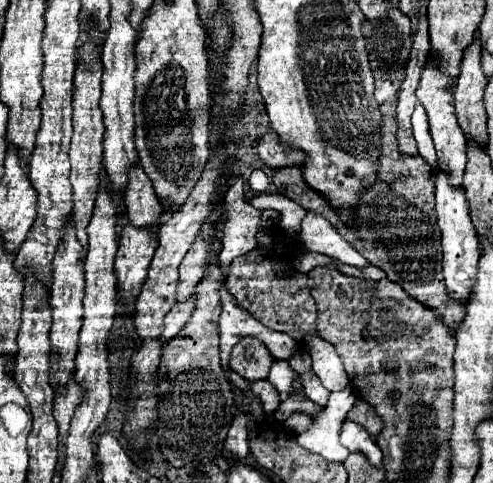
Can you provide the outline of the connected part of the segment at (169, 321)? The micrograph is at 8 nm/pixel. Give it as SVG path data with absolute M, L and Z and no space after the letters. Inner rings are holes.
M194 297L190 301L186 301L186 303L176 303L173 306L172 311L164 318L164 331L162 333L162 339L160 339L163 345L178 335L178 331L190 319L192 311L194 311Z

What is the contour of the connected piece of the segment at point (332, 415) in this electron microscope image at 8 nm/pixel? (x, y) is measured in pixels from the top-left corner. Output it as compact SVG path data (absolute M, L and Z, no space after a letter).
M350 385L344 391L330 393L330 401L326 409L312 417L310 429L298 433L298 443L312 451L322 455L330 461L344 461L348 457L346 447L340 443L340 427L344 423L346 413L356 405L358 391Z

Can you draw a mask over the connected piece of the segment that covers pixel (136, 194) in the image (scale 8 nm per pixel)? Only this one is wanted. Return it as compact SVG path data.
M134 167L130 171L130 183L124 193L124 203L126 203L130 225L146 227L146 229L160 227L162 207L152 189L152 183L150 183L148 175L142 171L142 167Z

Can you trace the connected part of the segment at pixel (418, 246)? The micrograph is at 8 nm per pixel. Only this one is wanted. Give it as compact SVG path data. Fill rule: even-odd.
M384 115L380 173L376 181L378 185L362 193L362 205L356 215L358 229L354 231L346 229L338 213L326 203L326 199L316 191L312 191L300 177L302 177L300 167L280 167L274 171L272 181L278 193L296 201L306 211L326 217L336 227L336 231L356 251L362 253L362 257L370 265L380 267L392 283L398 283L412 299L416 299L424 307L430 307L434 313L438 313L438 317L450 329L450 333L456 333L458 323L462 323L462 315L466 313L466 307L452 301L446 293L446 285L442 277L442 261L440 261L442 259L440 229L438 229L436 211L434 211L434 183L430 179L430 167L420 155L416 157L400 155L398 143L396 143L396 119Z

